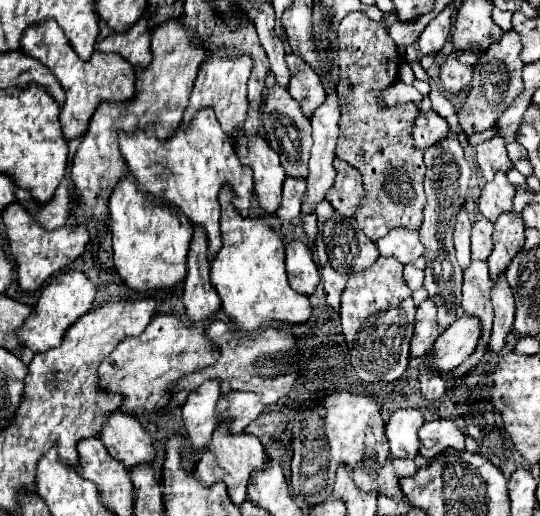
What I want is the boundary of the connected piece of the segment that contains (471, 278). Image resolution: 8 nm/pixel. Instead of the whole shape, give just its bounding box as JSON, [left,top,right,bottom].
[447,260,493,390]

